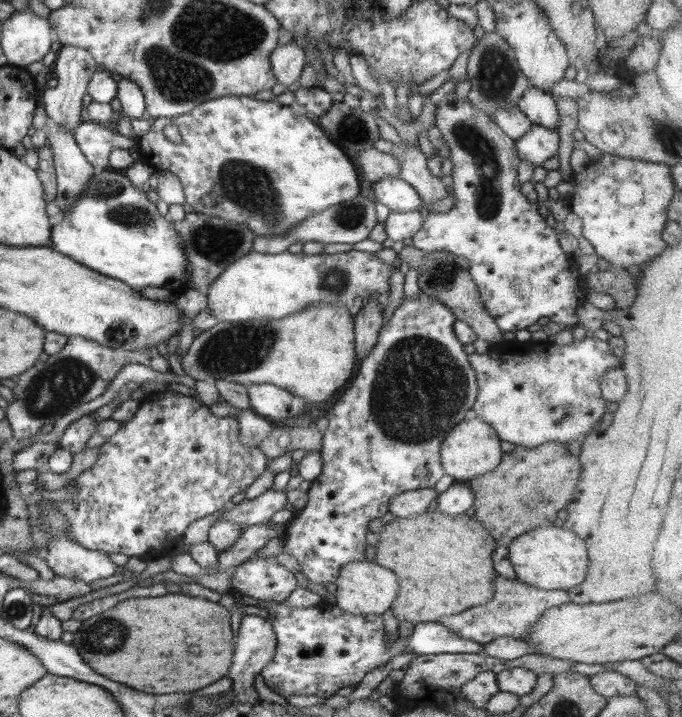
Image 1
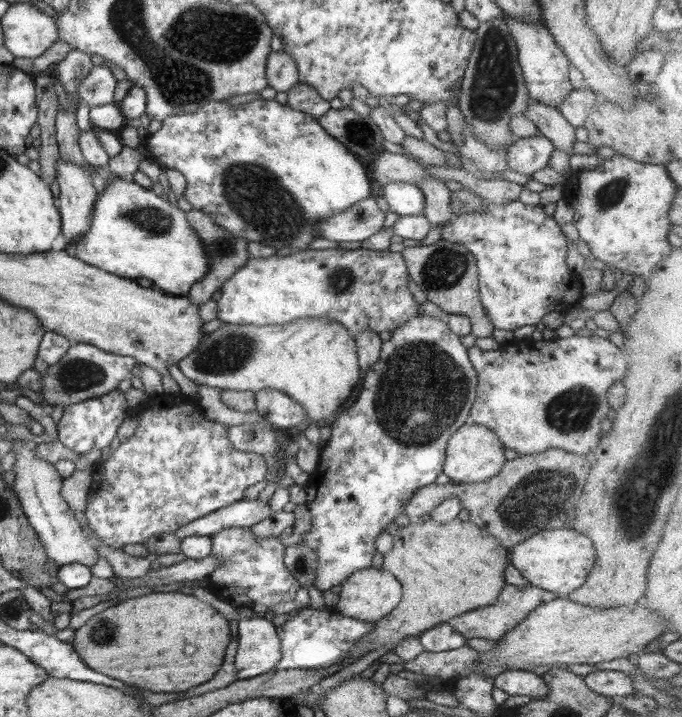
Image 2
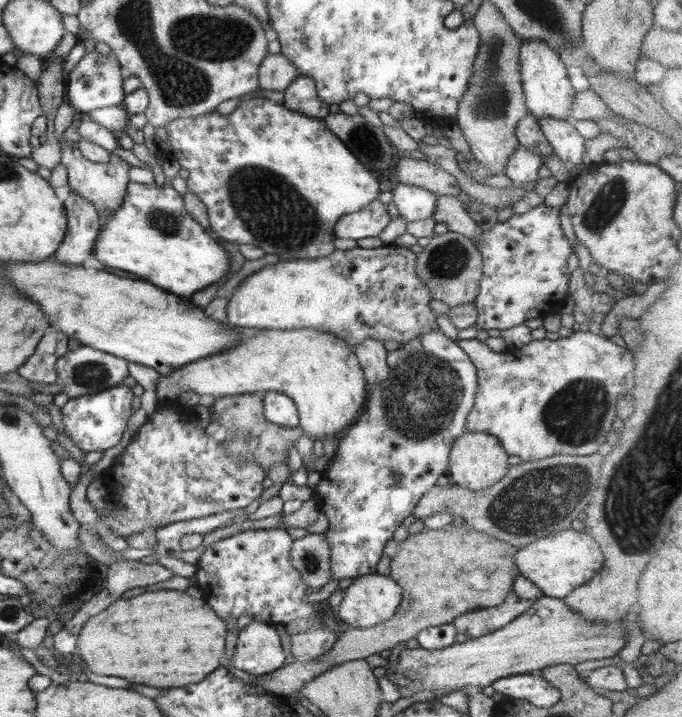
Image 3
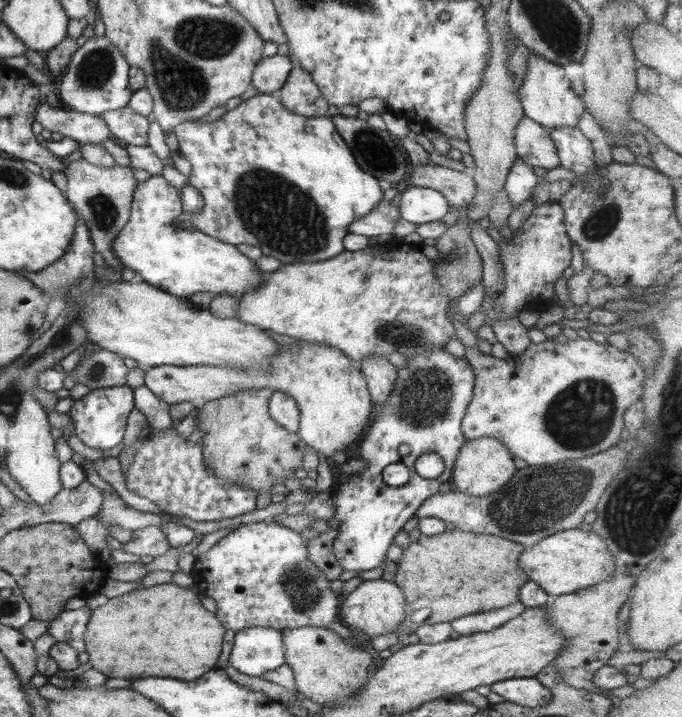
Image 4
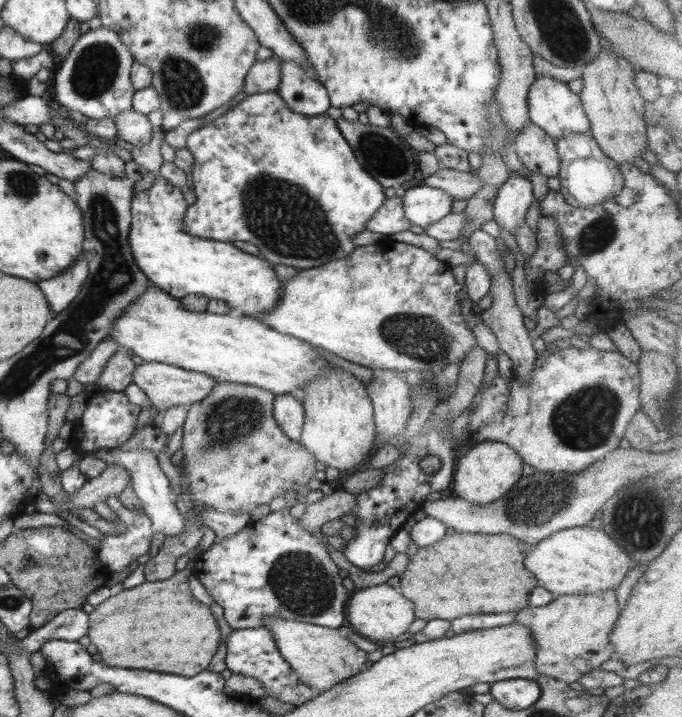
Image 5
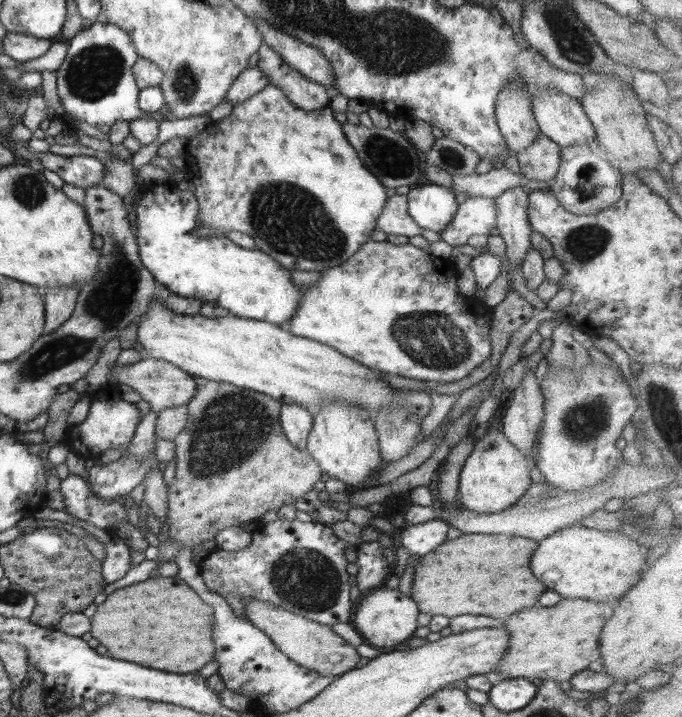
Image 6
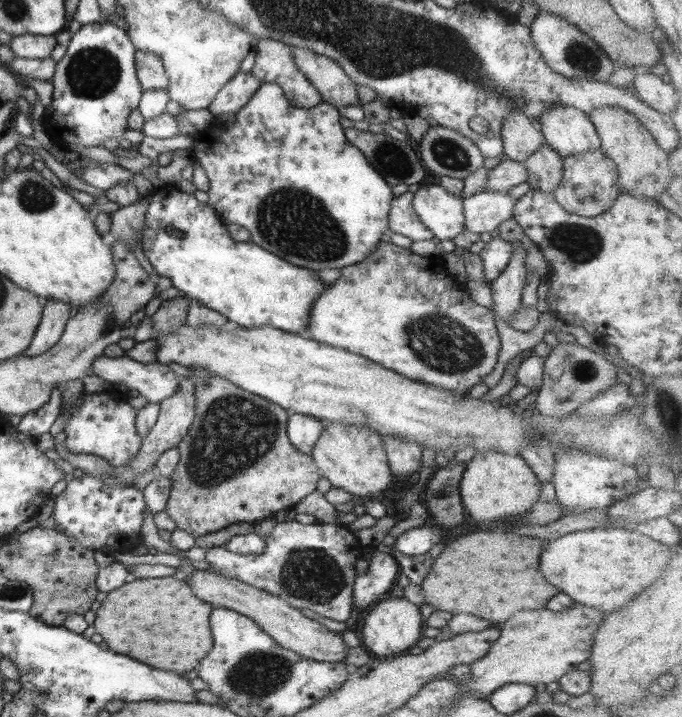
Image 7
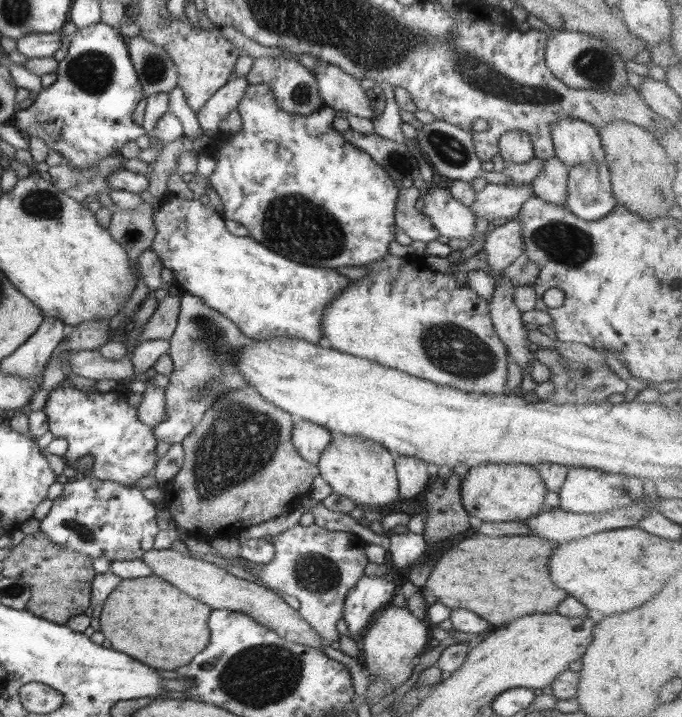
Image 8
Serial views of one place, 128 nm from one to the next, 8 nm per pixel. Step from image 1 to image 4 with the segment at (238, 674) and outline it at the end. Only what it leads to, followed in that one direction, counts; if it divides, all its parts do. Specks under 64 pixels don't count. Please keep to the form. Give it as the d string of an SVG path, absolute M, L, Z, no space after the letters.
M245 628L235 634L228 662L248 676L262 676L284 665L282 631L273 628Z

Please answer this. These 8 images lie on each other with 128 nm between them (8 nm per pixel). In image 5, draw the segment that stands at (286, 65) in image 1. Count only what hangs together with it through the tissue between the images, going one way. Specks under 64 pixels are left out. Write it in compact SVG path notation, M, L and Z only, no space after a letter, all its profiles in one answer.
M276 55L264 60L257 60L244 78L242 90L248 95L277 92L278 84L280 84L280 64L282 62L283 60Z

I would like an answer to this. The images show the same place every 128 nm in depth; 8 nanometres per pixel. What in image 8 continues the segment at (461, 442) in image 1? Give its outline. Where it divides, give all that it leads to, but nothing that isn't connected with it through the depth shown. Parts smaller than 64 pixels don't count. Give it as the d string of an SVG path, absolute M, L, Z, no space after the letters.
M480 464L470 468L464 476L461 483L461 502L475 523L524 521L547 508L544 503L547 492L545 482L534 466Z

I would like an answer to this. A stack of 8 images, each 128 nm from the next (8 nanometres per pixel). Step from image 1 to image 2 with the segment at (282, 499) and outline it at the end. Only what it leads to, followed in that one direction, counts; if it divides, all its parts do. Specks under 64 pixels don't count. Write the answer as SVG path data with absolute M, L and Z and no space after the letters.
M242 499L240 501L236 501L224 508L218 509L216 512L212 512L209 515L203 516L198 520L194 520L194 522L190 522L190 524L186 524L186 526L182 526L176 530L174 535L178 537L180 540L186 538L187 536L211 536L218 531L222 531L226 528L249 528L252 525L258 524L258 522L262 522L262 520L268 518L272 514L272 509L270 509L270 505L268 502L263 502L262 500L256 499Z

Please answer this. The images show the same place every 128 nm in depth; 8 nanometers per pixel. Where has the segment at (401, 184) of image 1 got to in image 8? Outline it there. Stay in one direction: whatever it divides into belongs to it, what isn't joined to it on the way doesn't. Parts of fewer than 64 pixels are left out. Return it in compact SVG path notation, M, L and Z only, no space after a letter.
M430 186L420 194L420 200L424 202L421 211L428 216L430 224L438 230L440 236L447 236L449 239L470 239L476 234L476 216L470 207L456 200L448 188Z

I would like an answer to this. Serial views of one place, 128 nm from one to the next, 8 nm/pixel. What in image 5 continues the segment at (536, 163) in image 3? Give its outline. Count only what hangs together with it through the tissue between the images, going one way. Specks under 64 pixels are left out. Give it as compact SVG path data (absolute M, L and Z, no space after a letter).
M511 172L508 180L498 189L492 218L500 228L514 235L516 227L526 220L526 213L534 201L530 179Z

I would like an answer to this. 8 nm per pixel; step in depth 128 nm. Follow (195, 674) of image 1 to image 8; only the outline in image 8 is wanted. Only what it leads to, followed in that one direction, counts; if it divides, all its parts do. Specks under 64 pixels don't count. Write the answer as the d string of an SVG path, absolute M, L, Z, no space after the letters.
M162 577L122 579L100 610L100 632L110 646L160 670L176 670L192 662L210 642L209 615L213 608L186 596Z

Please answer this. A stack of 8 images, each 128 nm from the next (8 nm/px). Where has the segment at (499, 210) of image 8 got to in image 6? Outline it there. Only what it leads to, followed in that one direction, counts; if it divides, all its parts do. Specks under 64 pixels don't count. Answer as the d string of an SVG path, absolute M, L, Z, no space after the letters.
M468 196L459 204L454 219L440 233L440 238L453 247L466 244L470 236L489 235L496 226L498 208L495 200L484 196Z

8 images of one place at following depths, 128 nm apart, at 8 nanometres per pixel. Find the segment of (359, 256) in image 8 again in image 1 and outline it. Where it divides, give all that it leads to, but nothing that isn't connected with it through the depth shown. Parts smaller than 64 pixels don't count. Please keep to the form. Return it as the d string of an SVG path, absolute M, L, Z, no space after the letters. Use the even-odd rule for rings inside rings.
M223 96L203 102L190 112L172 119L166 117L158 118L151 125L149 130L147 134L138 138L137 141L137 148L138 152L140 152L142 162L148 163L158 172L166 171L175 174L182 184L186 204L190 204L196 213L207 214L208 216L214 216L236 224L244 224L246 227L250 228L252 232L256 232L258 236L282 234L282 232L286 232L292 224L300 223L300 221L304 221L304 219L312 216L314 213L322 212L326 210L326 208L353 199L360 194L358 174L356 166L352 164L351 157L349 157L340 146L336 146L336 144L330 140L319 123L310 120L304 112L295 106L284 106L273 100L257 100L249 96ZM170 122L176 124L180 130L182 142L179 144L170 142L170 140L164 136L164 127Z

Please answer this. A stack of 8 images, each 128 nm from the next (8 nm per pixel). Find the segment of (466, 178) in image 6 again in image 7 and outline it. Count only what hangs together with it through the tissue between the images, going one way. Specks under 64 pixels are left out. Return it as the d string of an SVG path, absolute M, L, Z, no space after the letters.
M512 159L501 160L494 168L487 172L488 192L508 192L514 186L527 182L528 170L526 164Z

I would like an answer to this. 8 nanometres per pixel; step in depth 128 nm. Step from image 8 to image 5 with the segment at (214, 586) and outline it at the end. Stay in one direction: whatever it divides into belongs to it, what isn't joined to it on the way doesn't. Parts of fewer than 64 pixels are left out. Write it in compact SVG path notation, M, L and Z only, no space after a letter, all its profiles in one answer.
M282 618L265 619L264 627L272 631L282 658L290 664L294 672L298 674L298 678L318 695L348 680L350 676L356 676L370 663L368 652L361 650L345 635L341 636L339 629Z

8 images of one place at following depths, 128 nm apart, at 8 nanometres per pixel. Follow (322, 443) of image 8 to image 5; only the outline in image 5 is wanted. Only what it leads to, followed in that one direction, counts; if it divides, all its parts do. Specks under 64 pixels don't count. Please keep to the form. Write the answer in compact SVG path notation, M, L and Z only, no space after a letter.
M297 396L276 397L273 403L273 416L289 439L300 442L305 415L303 405Z

